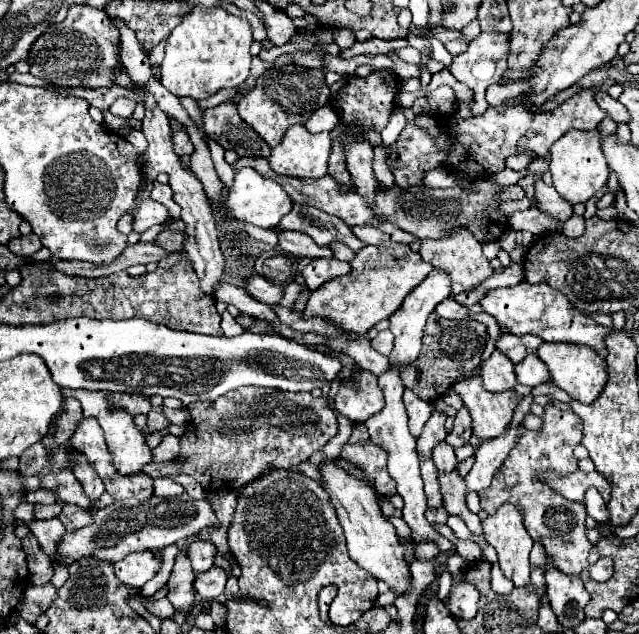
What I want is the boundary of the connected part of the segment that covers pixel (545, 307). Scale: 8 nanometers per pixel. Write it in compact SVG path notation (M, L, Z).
M523 280L513 288L487 290L487 294L479 300L479 306L483 308L483 312L495 316L495 320L515 336L533 334L543 338L545 342L569 342L569 344L581 344L581 346L585 344L593 348L601 358L607 356L603 338L613 328L599 326L591 316L581 314L559 290L553 290L547 284L531 284Z

